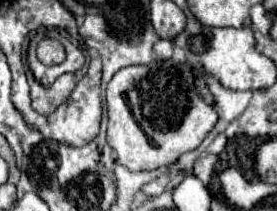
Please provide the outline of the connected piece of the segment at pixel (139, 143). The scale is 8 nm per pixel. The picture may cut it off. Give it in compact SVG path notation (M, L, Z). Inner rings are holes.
M167 59L149 65L123 67L113 75L113 81L117 89L123 89L125 93L115 93L111 87L107 89L107 141L117 151L119 163L129 171L151 171L175 163L183 153L197 149L217 123L217 113L199 95L195 73L187 63Z

